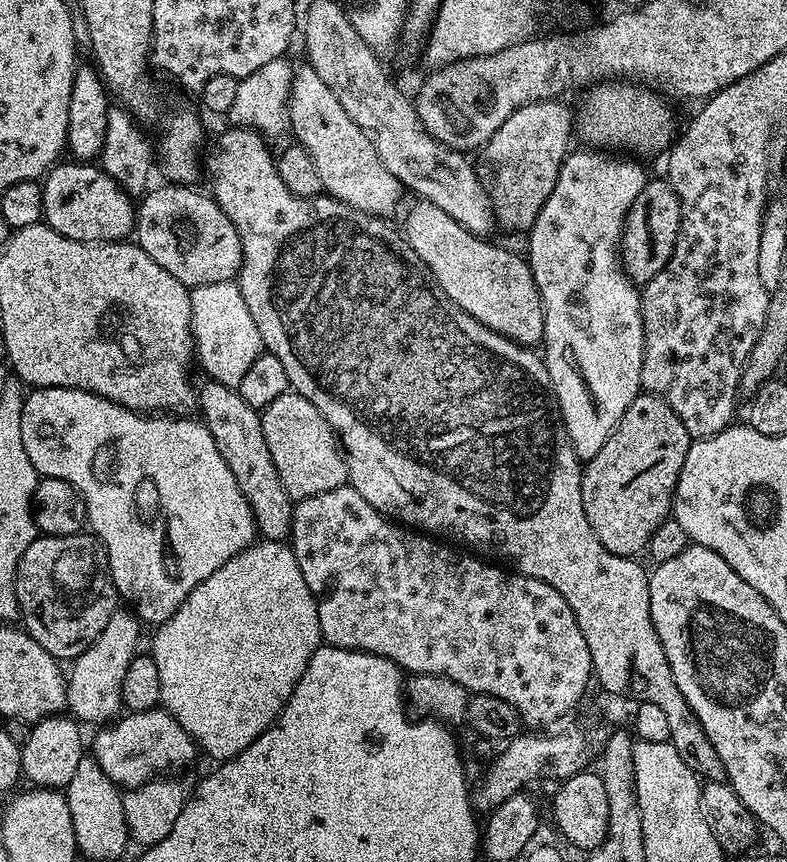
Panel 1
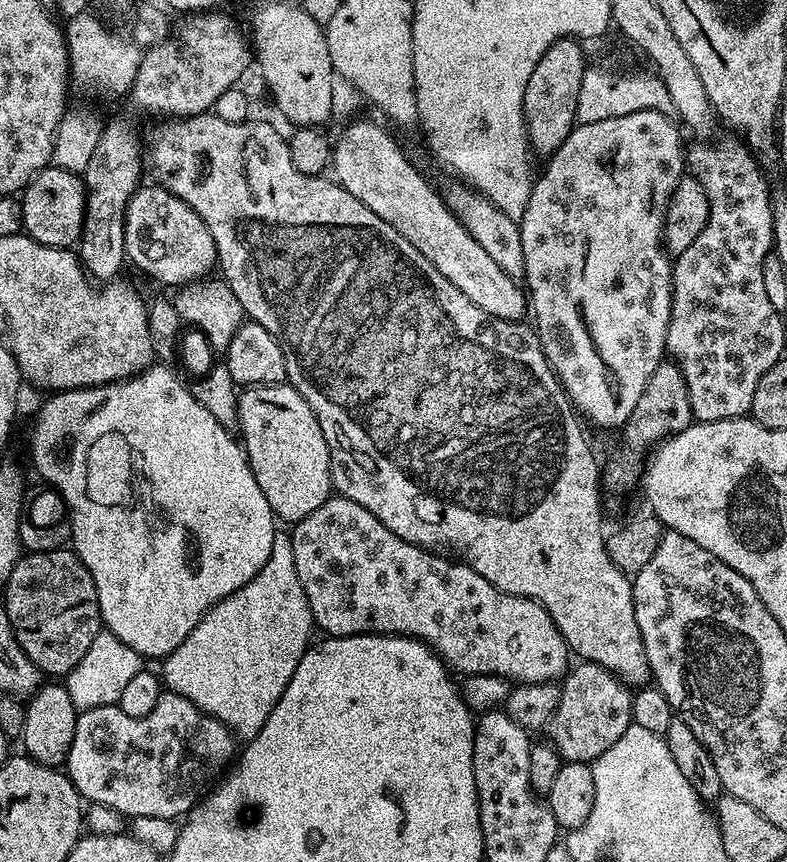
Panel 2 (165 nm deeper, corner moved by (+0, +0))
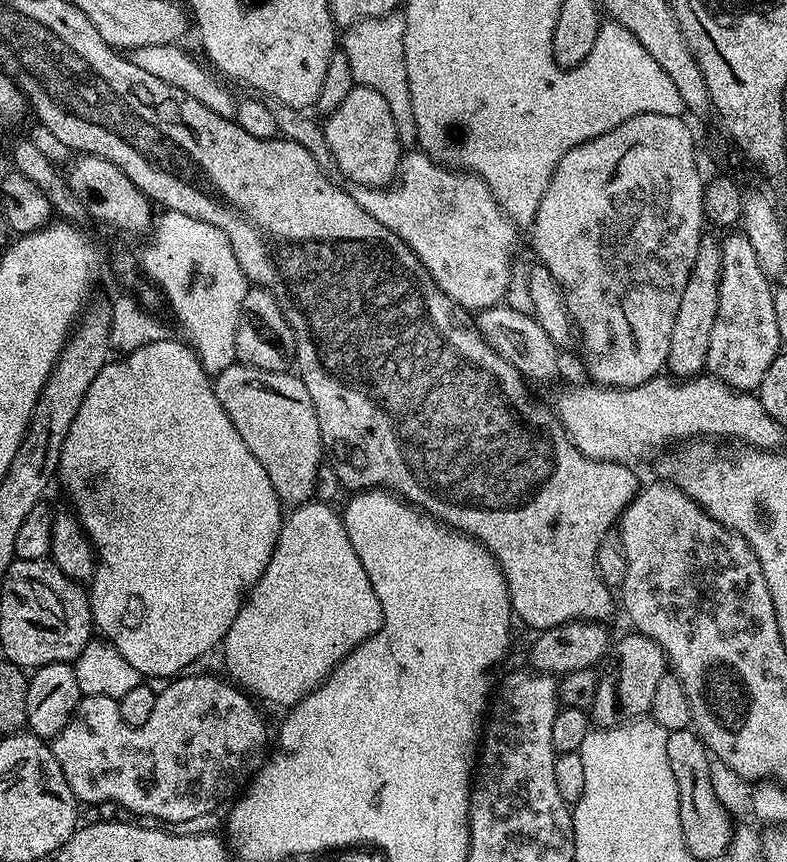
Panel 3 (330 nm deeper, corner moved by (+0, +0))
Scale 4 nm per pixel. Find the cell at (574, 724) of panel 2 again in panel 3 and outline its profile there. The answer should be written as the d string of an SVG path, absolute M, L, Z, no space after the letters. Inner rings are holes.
M630 632L622 640L615 641L598 668L597 694L590 707L595 723L601 728L614 728L625 723L626 718L640 718L651 713L658 678L662 678L667 671L668 660L664 657L662 646L653 639Z

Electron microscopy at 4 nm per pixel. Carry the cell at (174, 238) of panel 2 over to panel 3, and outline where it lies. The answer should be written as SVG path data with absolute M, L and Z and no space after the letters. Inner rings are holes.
M80 154L75 157L76 161L72 164L72 173L67 173L69 187L74 194L82 200L86 206L89 217L93 221L105 220L108 224L114 224L126 232L144 232L147 233L154 223L153 201L143 196L126 178L126 174L114 162L104 160L101 156L89 156Z

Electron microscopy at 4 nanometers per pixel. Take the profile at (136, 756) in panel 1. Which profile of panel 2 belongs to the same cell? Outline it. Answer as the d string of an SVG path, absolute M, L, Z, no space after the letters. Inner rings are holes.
M164 690L161 691L160 697L158 698L158 706L154 706L154 710L150 710L150 714L146 714L146 718L130 718L130 714L122 714L122 710L116 704L98 706L94 709L81 711L79 715L77 715L76 725L74 726L74 742L70 742L70 750L68 751L66 761L66 775L85 801L91 802L92 804L104 804L106 807L112 807L113 810L120 813L124 818L145 816L146 818L176 820L177 818L187 816L193 806L205 795L206 789L217 783L221 773L233 763L237 752L237 737L233 736L232 731L220 722L218 718L204 715L198 706L194 706L194 702L190 702L190 698L179 696L177 692Z

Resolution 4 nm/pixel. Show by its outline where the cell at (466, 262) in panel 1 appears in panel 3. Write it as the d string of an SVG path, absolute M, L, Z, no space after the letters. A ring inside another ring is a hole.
M353 86L350 94L326 117L322 127L339 175L352 180L353 185L365 184L368 188L382 188L395 181L402 147L394 116L377 90Z

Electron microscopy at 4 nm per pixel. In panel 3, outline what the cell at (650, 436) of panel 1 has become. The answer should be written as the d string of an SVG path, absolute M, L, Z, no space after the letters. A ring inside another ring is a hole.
M701 235L698 258L694 258L690 278L686 278L686 290L682 290L682 302L678 306L678 314L674 318L674 330L670 330L670 350L668 351L666 368L676 378L699 376L706 368L706 350L710 346L710 330L714 328L718 314L718 286L720 285L720 271L722 270L721 241L708 235Z

